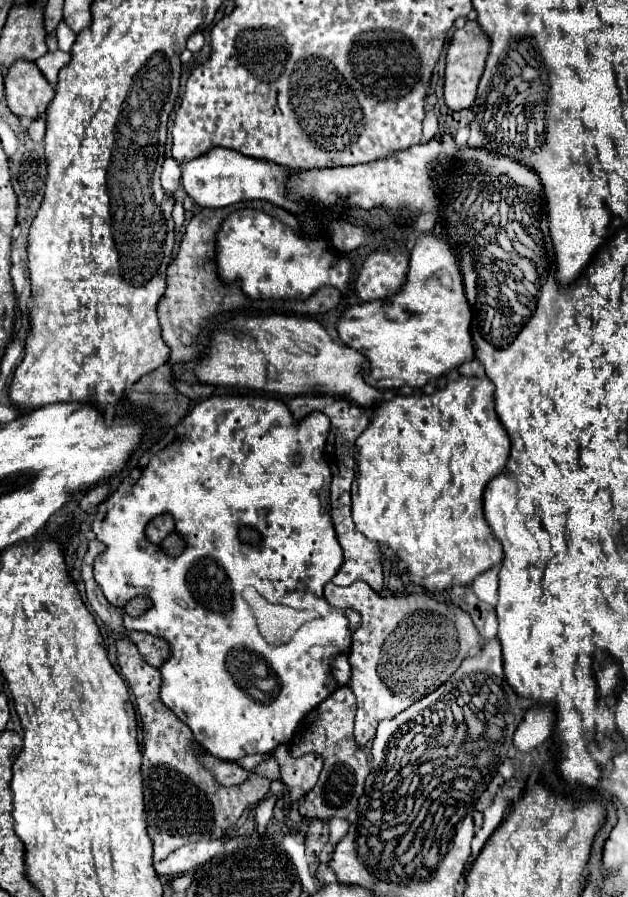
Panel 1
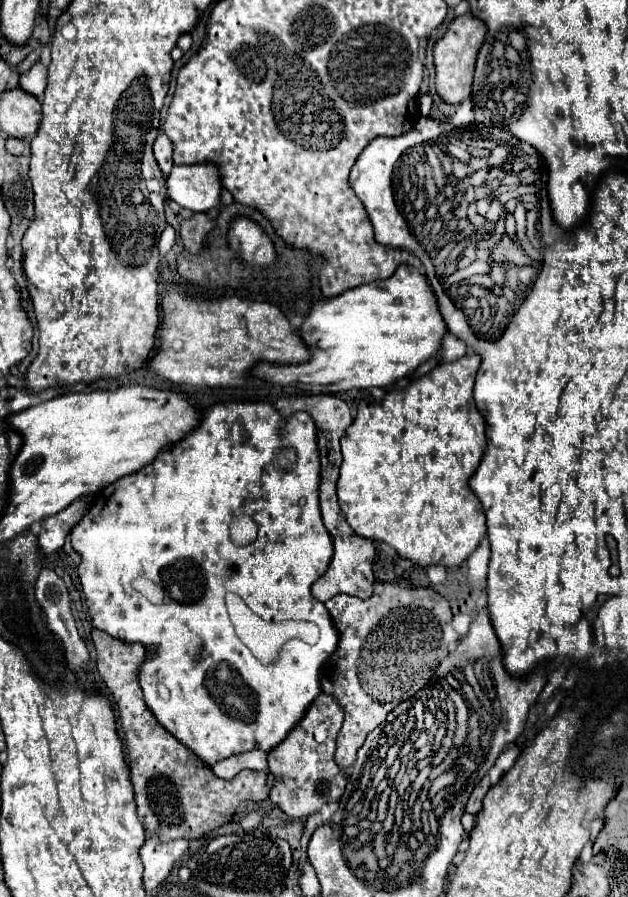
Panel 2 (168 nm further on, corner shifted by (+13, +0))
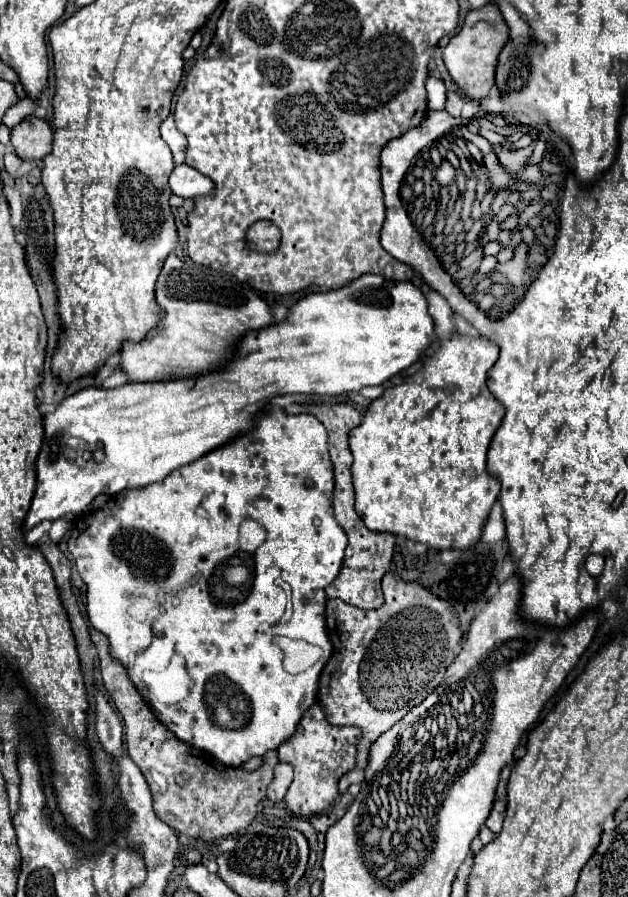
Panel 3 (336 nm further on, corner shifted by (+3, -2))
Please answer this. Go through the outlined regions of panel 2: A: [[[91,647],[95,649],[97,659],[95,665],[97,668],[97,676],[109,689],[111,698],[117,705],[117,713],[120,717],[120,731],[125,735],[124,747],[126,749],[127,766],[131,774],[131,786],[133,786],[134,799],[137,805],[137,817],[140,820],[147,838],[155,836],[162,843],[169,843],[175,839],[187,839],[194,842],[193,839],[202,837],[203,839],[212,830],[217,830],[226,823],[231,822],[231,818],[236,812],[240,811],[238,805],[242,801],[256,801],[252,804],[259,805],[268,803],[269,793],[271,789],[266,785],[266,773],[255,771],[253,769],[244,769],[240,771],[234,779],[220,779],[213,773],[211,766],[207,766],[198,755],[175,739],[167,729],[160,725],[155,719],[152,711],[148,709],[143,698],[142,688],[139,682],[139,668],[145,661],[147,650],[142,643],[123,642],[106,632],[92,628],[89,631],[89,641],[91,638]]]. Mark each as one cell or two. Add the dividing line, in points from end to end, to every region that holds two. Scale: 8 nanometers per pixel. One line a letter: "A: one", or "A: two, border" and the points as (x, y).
A: one

